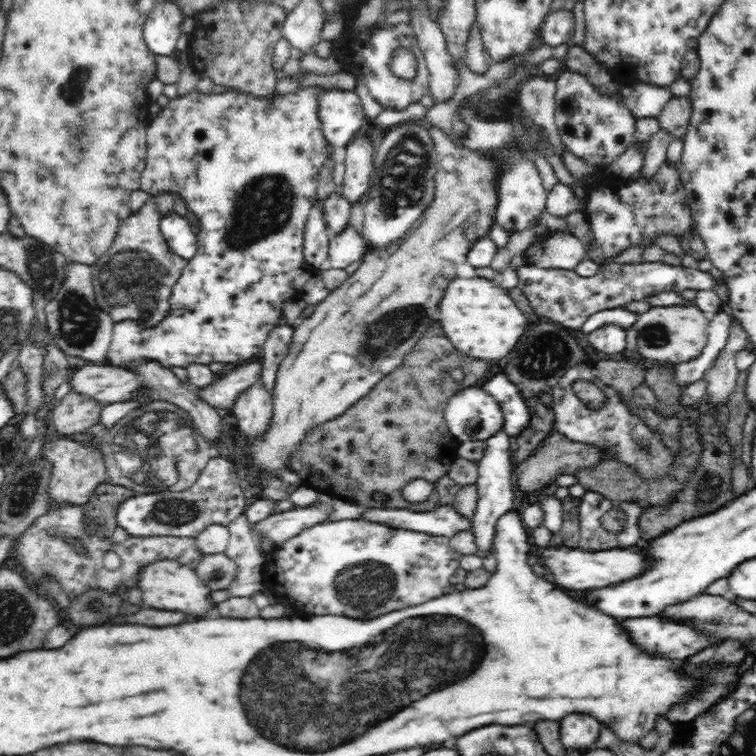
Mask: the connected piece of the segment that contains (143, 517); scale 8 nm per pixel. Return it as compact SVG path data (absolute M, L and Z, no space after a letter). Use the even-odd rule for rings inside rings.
M226 458L210 459L200 479L184 492L142 493L121 501L116 508L116 525L129 536L174 536L196 539L212 525L226 526L247 507L234 461Z

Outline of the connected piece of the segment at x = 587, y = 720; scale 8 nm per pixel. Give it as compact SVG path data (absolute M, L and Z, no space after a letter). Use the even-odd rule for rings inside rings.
M568 716L562 720L562 728L560 728L562 744L568 750L580 750L584 753L596 748L600 732L602 726L600 722L592 720L592 716Z

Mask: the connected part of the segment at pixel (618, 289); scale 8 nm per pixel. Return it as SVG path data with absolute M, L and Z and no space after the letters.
M660 261L642 264L604 264L595 276L585 278L575 270L565 268L546 268L531 265L518 266L518 288L526 295L531 308L554 322L578 331L587 318L600 310L626 306L634 300L644 300L650 293L674 291L693 288L711 290L725 294L724 284L718 285L711 274L683 265L674 266Z

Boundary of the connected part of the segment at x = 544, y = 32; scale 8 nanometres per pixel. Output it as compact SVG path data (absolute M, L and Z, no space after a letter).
M550 12L540 24L537 33L540 35L540 45L554 48L569 43L575 30L573 12Z

